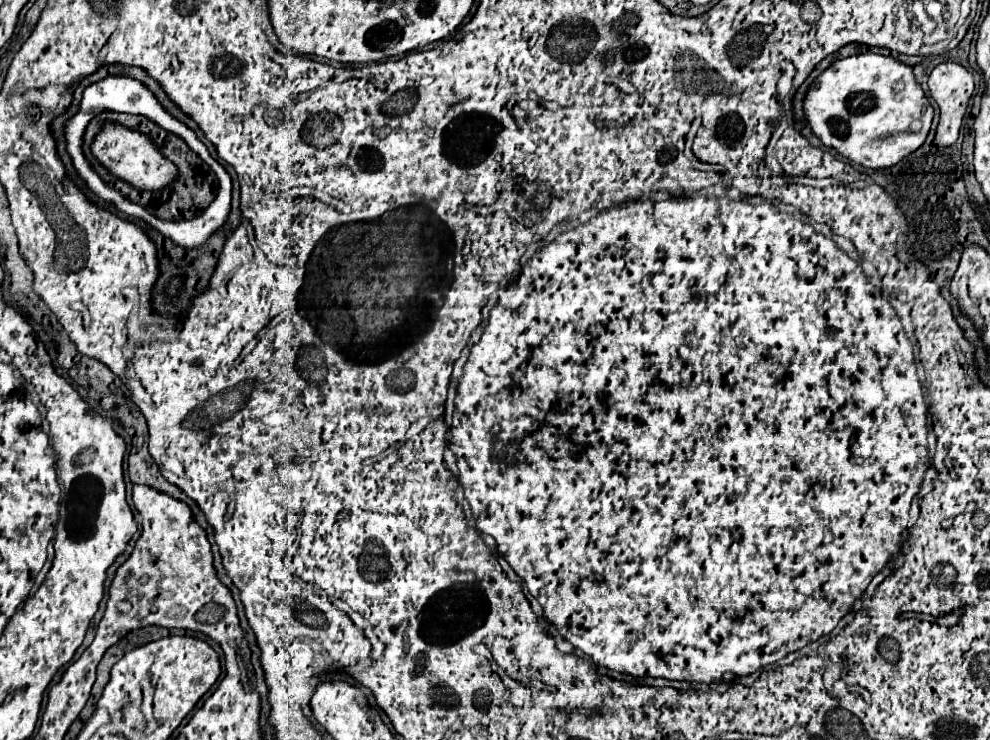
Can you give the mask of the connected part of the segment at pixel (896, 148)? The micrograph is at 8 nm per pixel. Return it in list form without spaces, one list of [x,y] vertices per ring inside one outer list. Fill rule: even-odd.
[[[872,52],[848,56],[828,66],[808,88],[802,108],[808,126],[824,146],[834,148],[838,154],[864,168],[874,168],[874,170],[890,168],[898,164],[902,158],[906,158],[908,154],[912,154],[914,150],[918,150],[928,136],[932,114],[934,114],[928,98],[924,96],[924,90],[920,88],[920,84],[912,74],[912,68],[894,60],[892,56],[882,56]],[[896,82],[904,84],[900,92],[894,92]]]

